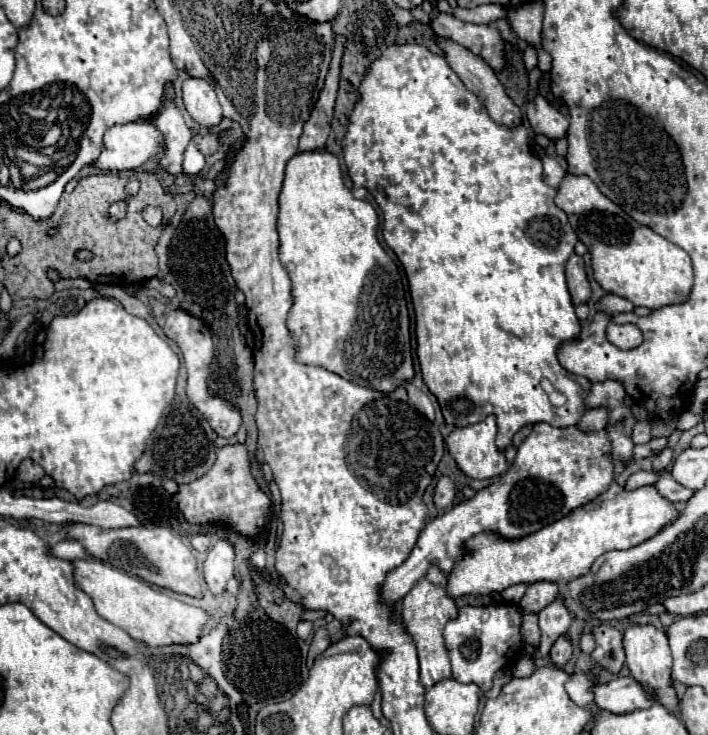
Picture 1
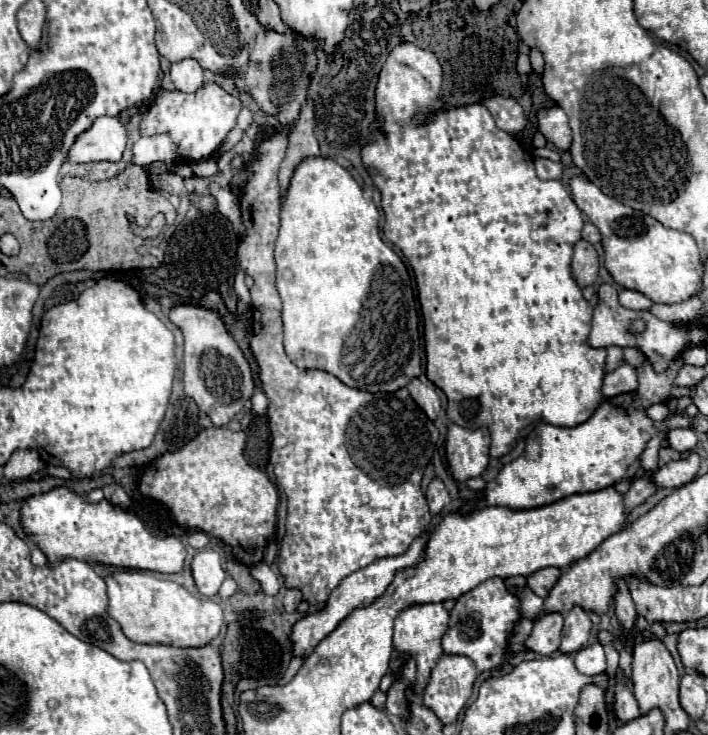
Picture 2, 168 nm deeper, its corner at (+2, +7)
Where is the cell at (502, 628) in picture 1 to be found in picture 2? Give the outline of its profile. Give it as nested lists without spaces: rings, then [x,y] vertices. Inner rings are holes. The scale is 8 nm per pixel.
[[[492,577],[472,589],[470,593],[456,599],[454,609],[450,611],[450,625],[442,637],[444,653],[466,655],[470,657],[478,671],[492,671],[502,665],[508,651],[508,639],[514,625],[520,621],[520,601],[514,593],[508,591],[502,577]]]

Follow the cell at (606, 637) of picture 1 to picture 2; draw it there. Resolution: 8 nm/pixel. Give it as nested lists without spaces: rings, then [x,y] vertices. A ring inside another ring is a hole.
[[[594,643],[592,647],[584,647],[574,655],[574,665],[582,675],[600,675],[606,669],[604,647]]]

